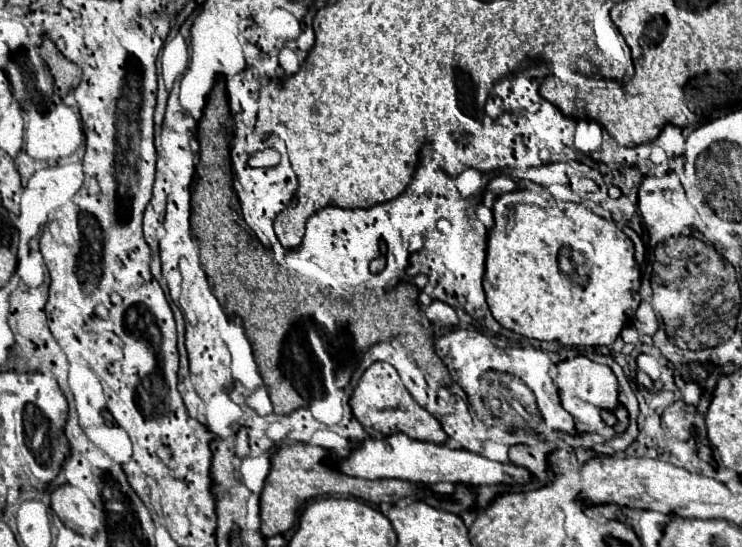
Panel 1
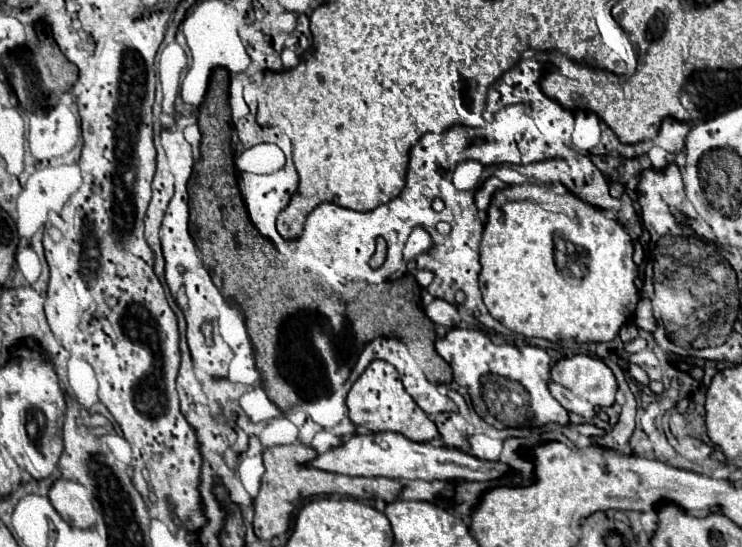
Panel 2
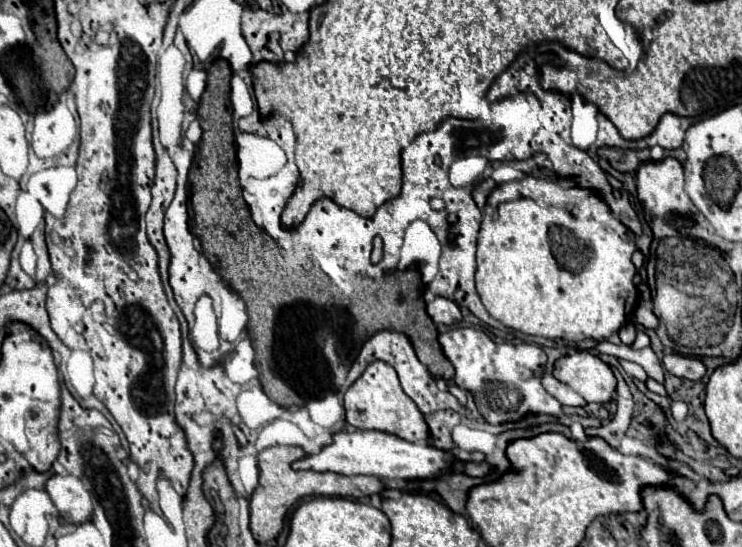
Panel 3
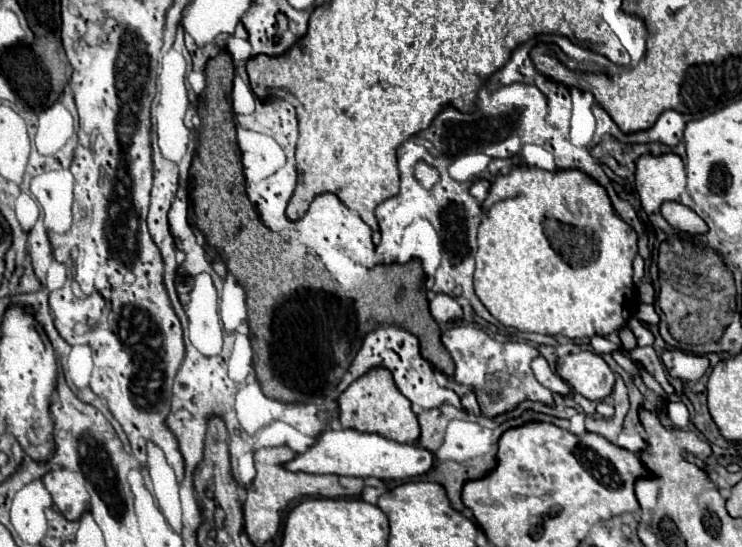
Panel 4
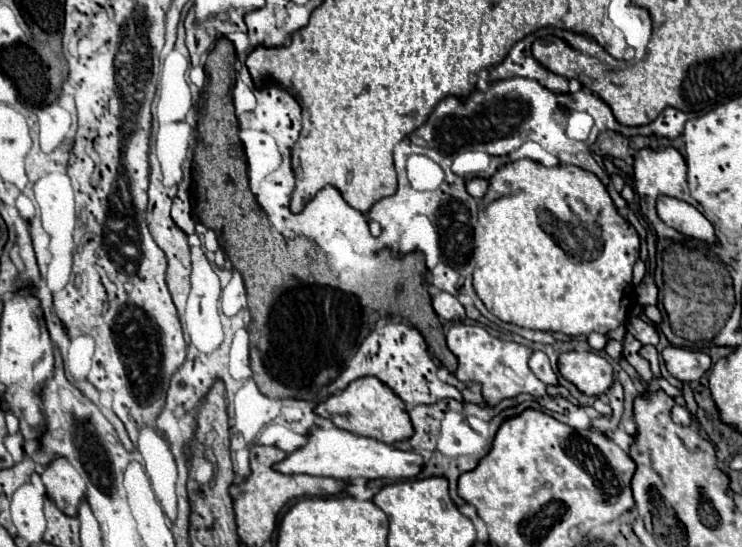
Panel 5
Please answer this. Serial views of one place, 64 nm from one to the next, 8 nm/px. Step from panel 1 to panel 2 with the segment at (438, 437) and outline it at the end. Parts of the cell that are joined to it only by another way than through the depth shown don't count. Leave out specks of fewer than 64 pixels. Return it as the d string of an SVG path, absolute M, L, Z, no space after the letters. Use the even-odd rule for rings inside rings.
M384 360L370 362L370 366L362 372L362 376L350 388L346 406L350 410L350 420L358 428L368 426L370 432L390 430L390 432L398 432L398 434L402 434L410 440L418 440L418 442L430 442L430 440L440 438L436 424L428 418L426 412L422 412L422 408L418 408L418 404L412 400L412 396L404 390L396 368Z

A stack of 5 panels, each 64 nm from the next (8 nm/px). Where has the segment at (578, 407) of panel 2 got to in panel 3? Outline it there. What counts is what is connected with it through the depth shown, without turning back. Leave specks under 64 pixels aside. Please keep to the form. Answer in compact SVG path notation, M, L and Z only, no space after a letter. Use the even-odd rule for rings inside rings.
M548 372L542 376L542 386L544 386L560 404L564 404L564 406L580 406L580 408L586 406L586 400L582 400L582 396L578 396L570 386L558 382L558 380L556 380L552 374L548 374Z

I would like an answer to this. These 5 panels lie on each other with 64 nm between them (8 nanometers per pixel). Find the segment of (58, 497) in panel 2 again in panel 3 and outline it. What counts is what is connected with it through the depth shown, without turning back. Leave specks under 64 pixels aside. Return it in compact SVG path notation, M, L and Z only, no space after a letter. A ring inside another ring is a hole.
M52 476L46 484L46 492L58 508L60 516L68 524L84 524L92 520L90 492L76 476Z

